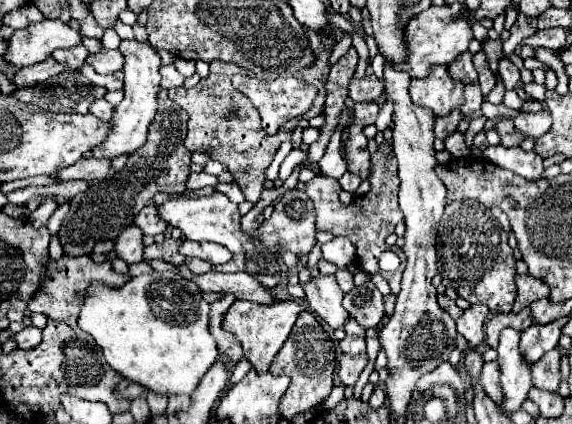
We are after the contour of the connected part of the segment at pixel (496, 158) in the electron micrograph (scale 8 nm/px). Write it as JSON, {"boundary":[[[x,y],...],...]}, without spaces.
{"boundary":[[[497,145],[497,147],[487,147],[485,151],[483,151],[483,155],[491,161],[491,163],[495,163],[495,165],[499,165],[499,167],[503,167],[503,169],[509,169],[509,171],[513,171],[513,173],[517,173],[517,175],[521,175],[523,179],[527,179],[527,181],[533,181],[533,179],[539,179],[541,177],[541,173],[543,173],[543,159],[535,153],[535,151],[523,151],[521,147],[503,147],[503,145]]]}

